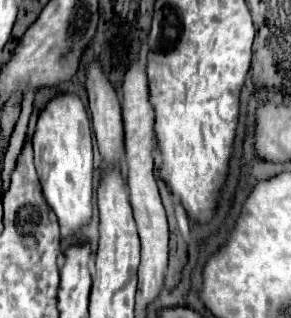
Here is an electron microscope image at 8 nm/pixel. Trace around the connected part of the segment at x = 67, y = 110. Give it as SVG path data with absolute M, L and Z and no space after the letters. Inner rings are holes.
M62 94L46 104L34 132L34 164L42 192L62 230L84 230L92 220L92 132L86 132L86 108L78 96Z

